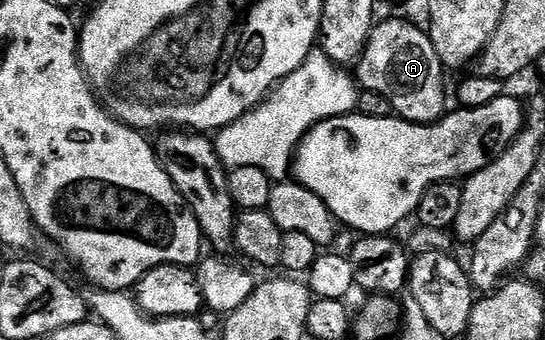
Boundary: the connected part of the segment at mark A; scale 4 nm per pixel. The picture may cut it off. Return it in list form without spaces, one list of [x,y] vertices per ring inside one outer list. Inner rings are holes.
[[[404,19],[377,22],[360,55],[360,62],[355,64],[354,75],[363,90],[386,97],[393,112],[407,123],[436,123],[449,110],[448,99],[444,96],[446,68],[440,64],[423,26],[415,27]]]

